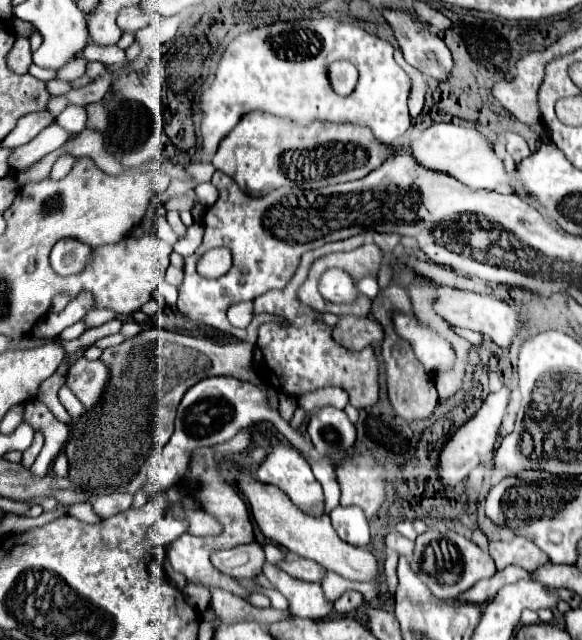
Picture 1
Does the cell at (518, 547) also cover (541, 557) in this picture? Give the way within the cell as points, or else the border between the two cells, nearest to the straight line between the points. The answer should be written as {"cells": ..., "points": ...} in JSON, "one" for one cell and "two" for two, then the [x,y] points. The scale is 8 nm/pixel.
{"cells":"one","points":[[529,554]]}

